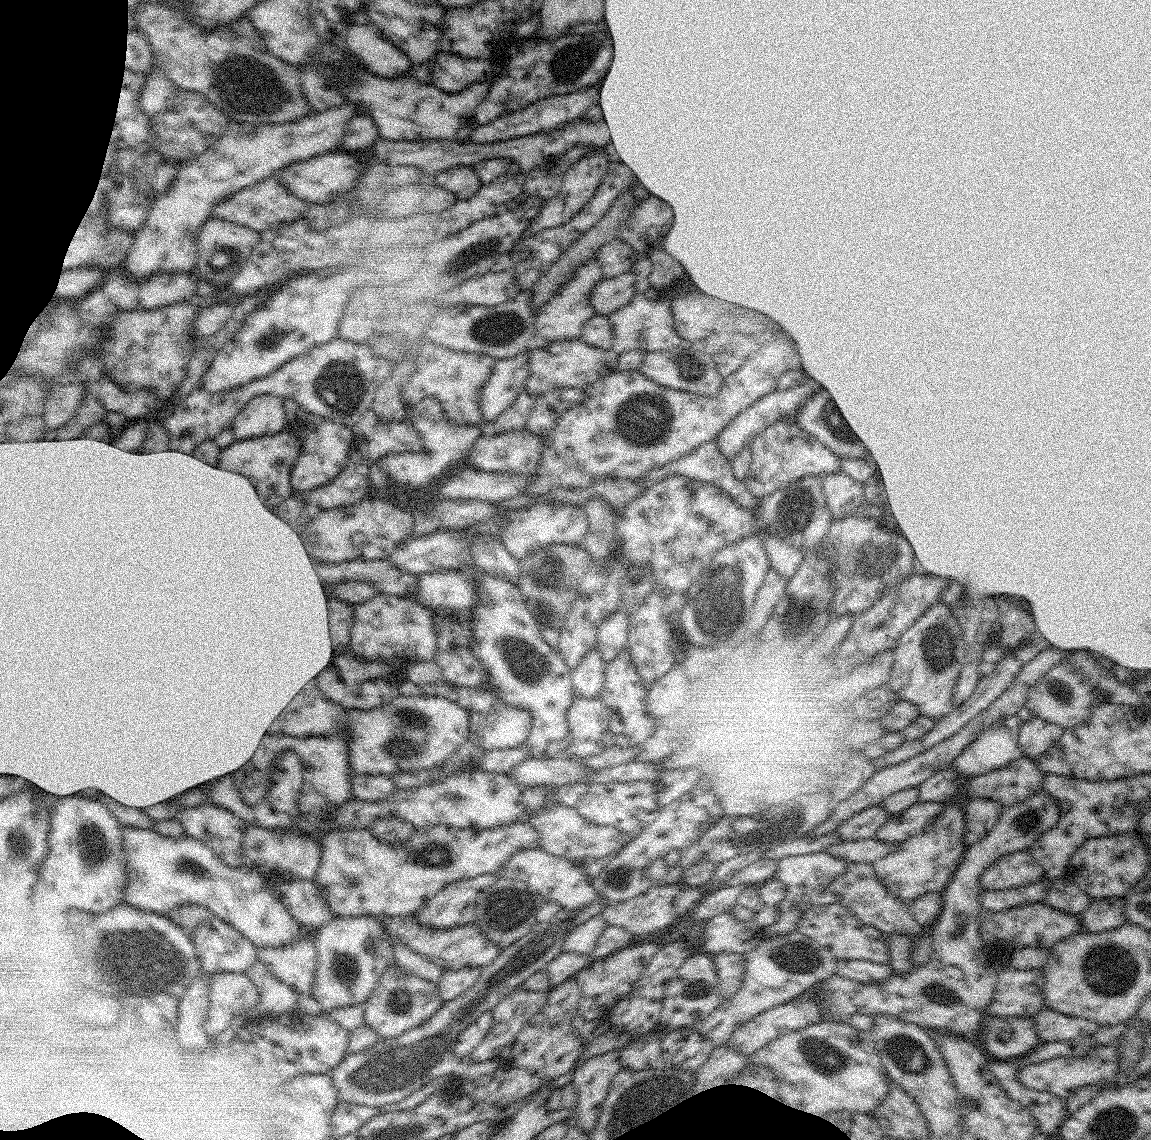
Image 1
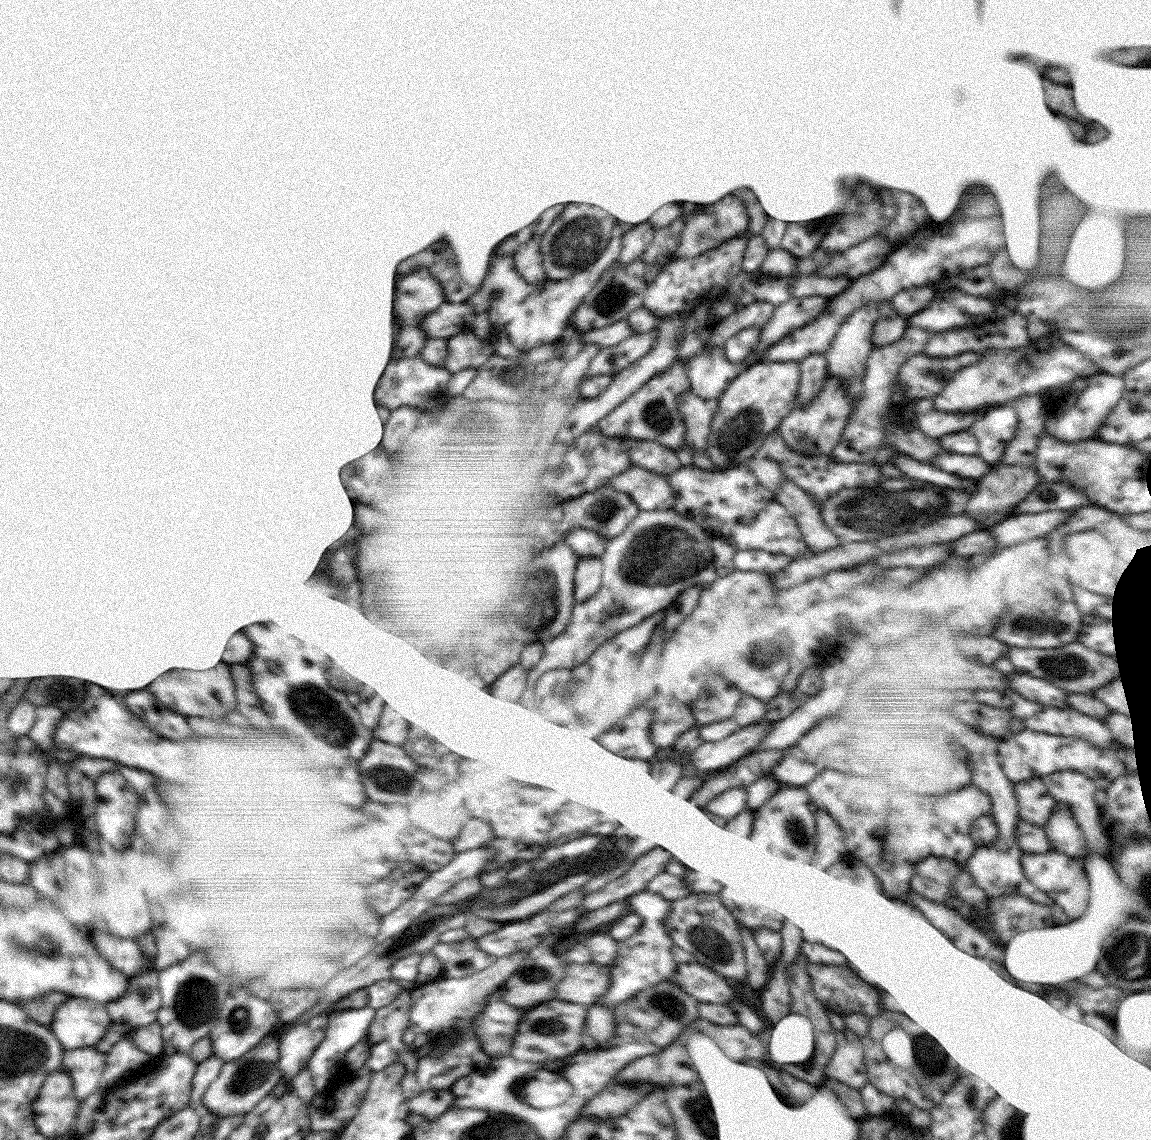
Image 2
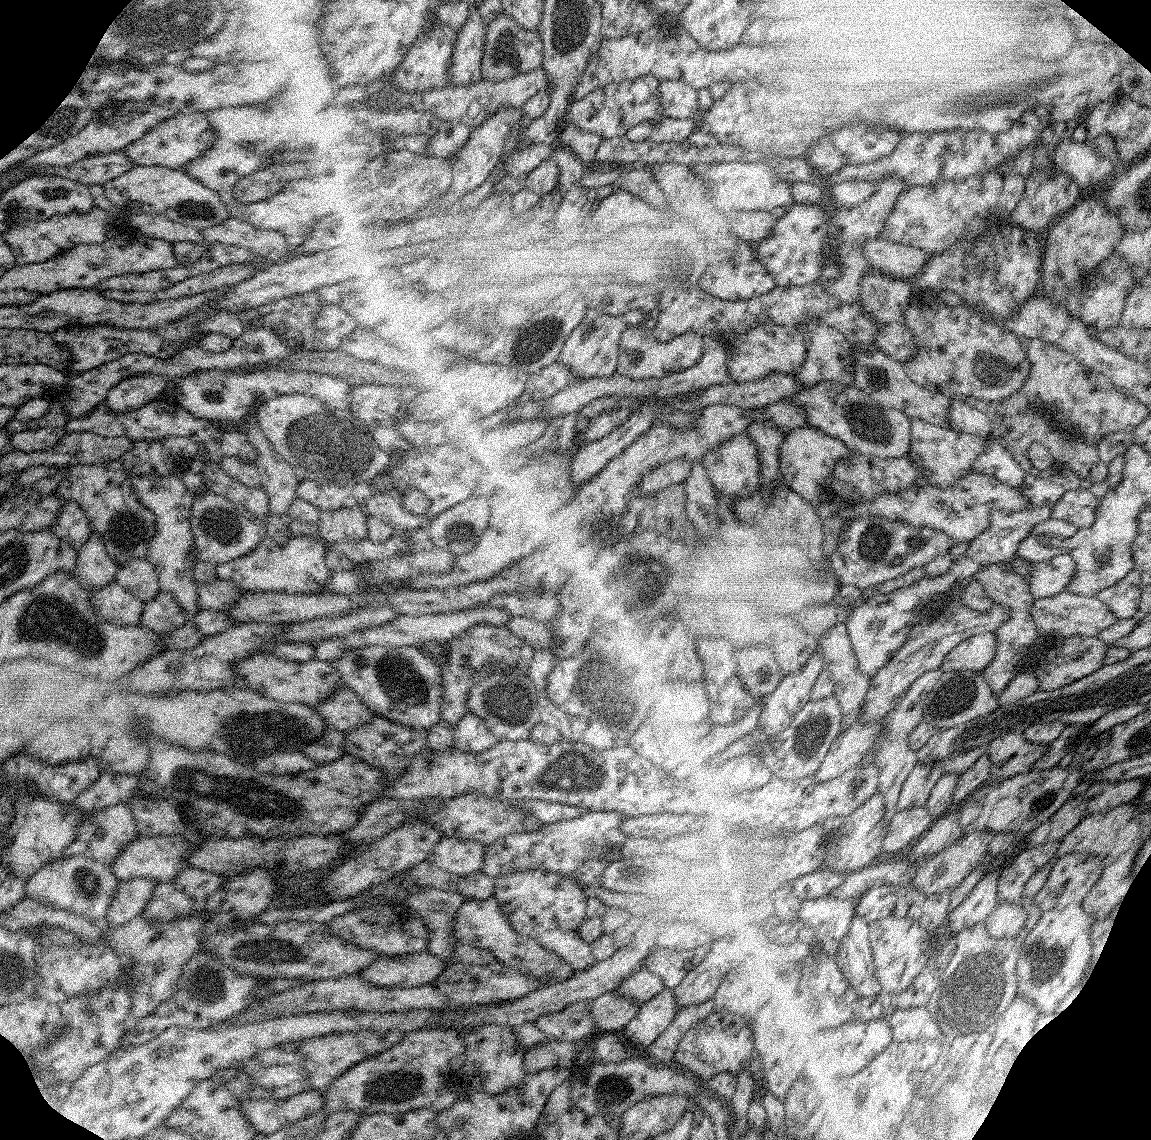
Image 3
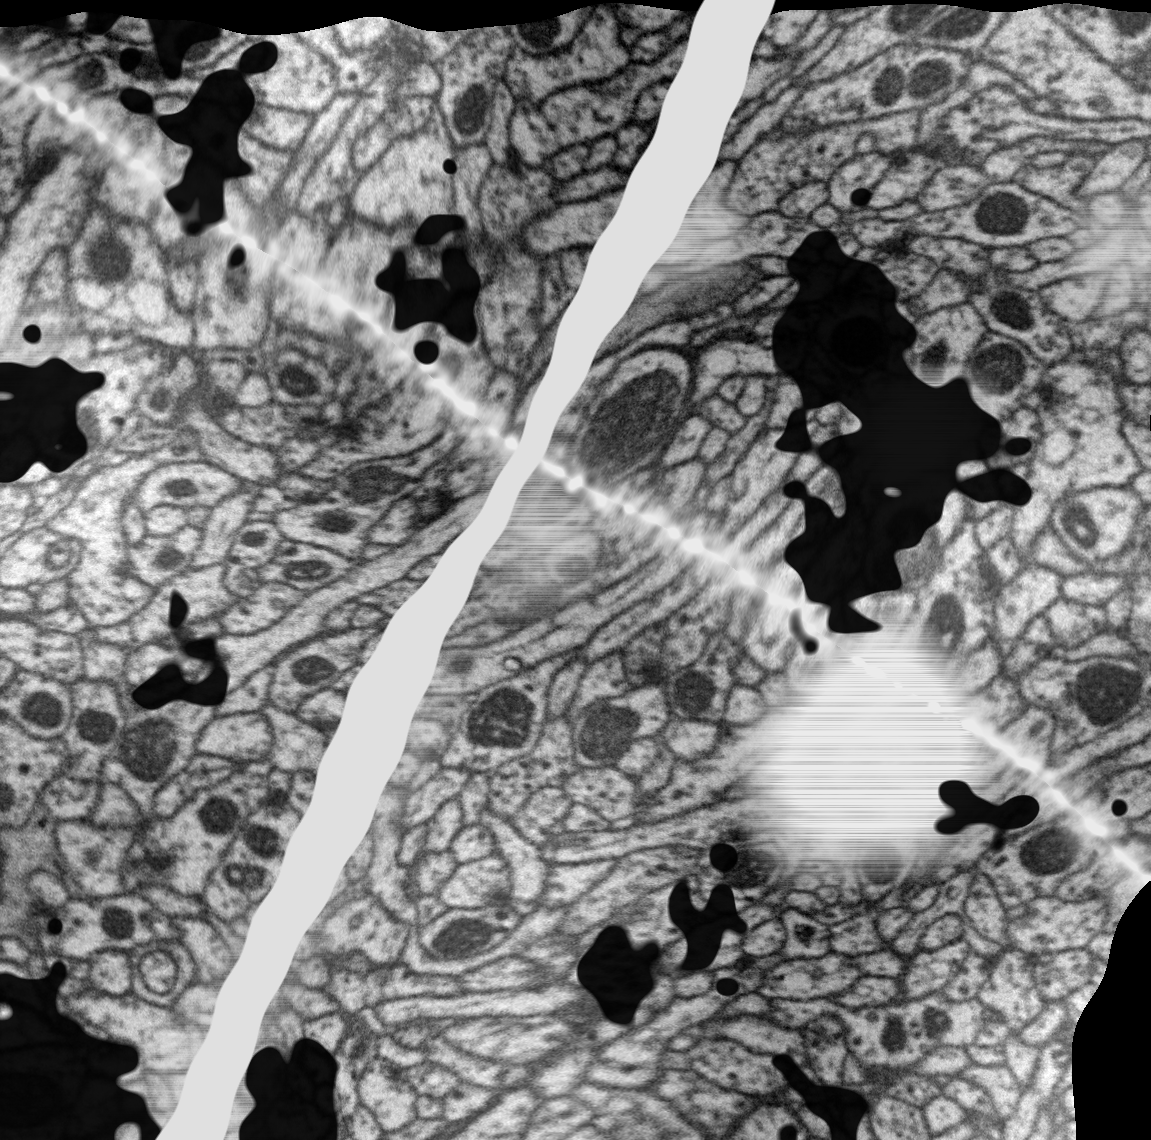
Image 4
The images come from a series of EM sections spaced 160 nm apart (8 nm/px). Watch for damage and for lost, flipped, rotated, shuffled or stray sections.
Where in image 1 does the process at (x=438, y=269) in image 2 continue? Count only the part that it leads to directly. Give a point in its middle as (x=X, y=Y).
(x=617, y=257)

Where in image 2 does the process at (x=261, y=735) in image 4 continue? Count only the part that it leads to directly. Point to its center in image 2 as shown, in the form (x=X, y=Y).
(x=190, y=681)

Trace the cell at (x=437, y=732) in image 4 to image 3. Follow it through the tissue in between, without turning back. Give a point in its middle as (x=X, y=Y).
(x=702, y=500)

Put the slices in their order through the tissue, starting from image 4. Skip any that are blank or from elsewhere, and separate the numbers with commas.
4, 3, 1, 2

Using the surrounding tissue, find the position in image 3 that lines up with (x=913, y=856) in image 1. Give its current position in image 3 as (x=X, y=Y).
(x=697, y=1024)

